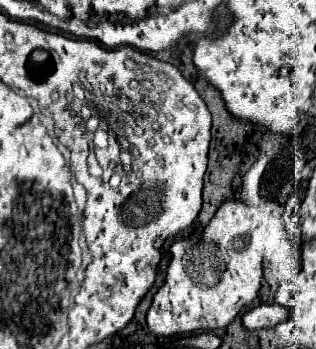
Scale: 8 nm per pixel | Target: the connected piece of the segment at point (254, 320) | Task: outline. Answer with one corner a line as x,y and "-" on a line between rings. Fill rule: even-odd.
277,302
273,304
261,304
243,314
243,326
247,330
261,330
269,326
277,326
279,322
287,320
289,310

